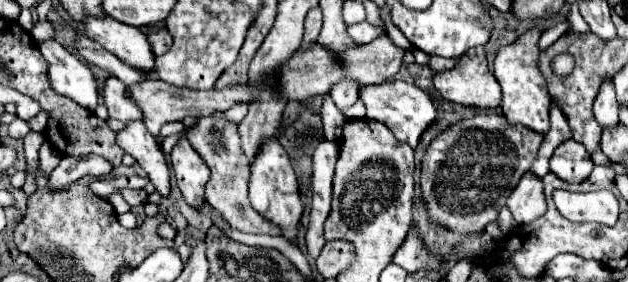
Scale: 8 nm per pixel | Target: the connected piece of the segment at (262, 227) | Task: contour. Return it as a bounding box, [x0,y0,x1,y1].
[189,112,279,236]

